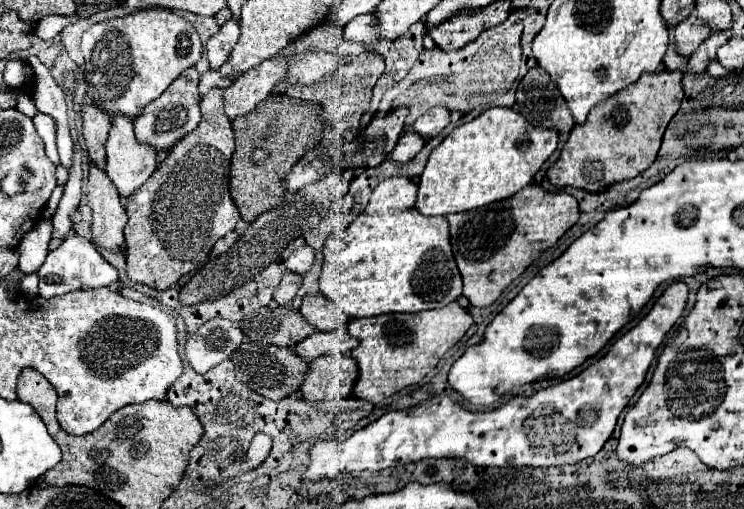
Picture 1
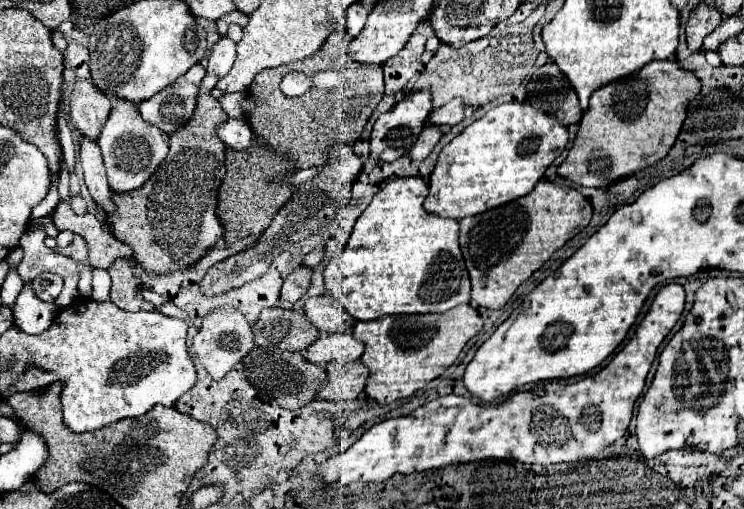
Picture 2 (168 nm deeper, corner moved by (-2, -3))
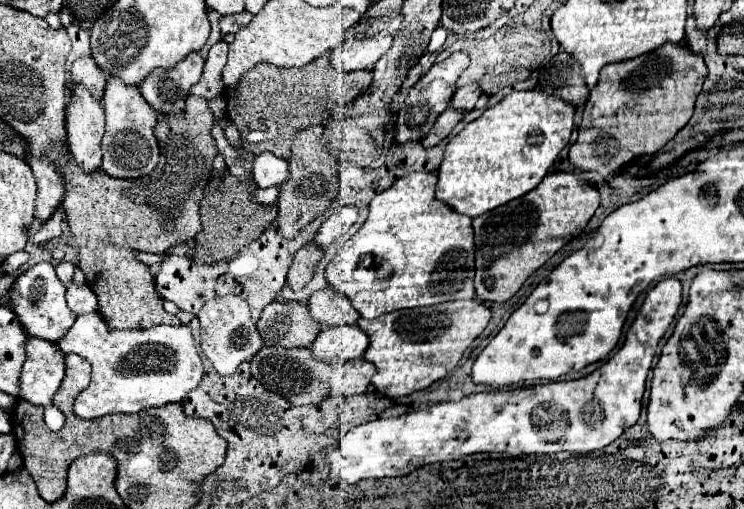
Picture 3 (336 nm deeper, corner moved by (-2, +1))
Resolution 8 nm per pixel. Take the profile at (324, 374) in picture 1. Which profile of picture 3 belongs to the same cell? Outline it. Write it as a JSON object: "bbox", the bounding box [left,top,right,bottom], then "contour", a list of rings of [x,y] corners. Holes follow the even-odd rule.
{"bbox":[330,359,374,395],"contour":[[[354,359],[332,367],[330,395],[358,395],[364,393],[374,375],[374,365],[366,359]]]}

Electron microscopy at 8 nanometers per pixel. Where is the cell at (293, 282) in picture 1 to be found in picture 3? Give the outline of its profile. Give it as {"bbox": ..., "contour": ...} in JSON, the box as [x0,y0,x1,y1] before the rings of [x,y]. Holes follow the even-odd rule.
{"bbox":[286,243,322,291],"contour":[[[314,243],[304,245],[296,255],[294,261],[288,269],[288,277],[286,277],[286,285],[292,291],[300,291],[306,287],[306,283],[312,279],[316,263],[322,259],[322,249],[316,247]]]}

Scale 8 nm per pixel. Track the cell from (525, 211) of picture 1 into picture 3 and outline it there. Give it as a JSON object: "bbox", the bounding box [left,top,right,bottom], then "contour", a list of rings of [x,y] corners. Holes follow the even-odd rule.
{"bbox":[472,173,600,301],"contour":[[[548,173],[530,193],[472,219],[476,255],[476,297],[482,301],[508,301],[522,283],[542,267],[572,237],[584,231],[600,205],[596,187],[572,173]]]}

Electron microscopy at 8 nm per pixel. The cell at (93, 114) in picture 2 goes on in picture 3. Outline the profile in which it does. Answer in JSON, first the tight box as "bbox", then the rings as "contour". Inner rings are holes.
{"bbox":[70,57,106,101],"contour":[[[80,57],[78,61],[74,61],[70,77],[72,77],[74,85],[86,87],[94,99],[98,99],[98,101],[102,99],[104,87],[106,87],[106,77],[100,71],[100,67],[96,67],[96,63],[92,63],[92,57]]]}

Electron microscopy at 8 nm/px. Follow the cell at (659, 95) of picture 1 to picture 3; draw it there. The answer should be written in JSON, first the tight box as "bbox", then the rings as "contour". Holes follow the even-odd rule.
{"bbox":[568,43,708,177],"contour":[[[672,43],[632,61],[604,67],[582,111],[578,141],[568,153],[570,163],[580,171],[596,171],[608,177],[618,173],[634,157],[656,153],[692,117],[694,101],[702,91],[706,75],[708,69],[700,53],[690,53],[688,47]],[[640,141],[648,143],[642,145]]]}

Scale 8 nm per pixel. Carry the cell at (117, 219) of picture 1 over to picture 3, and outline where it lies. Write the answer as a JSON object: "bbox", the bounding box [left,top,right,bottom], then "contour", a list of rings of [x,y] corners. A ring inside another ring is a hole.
{"bbox":[66,87,104,173],"contour":[[[72,87],[72,91],[72,101],[66,107],[68,147],[76,163],[86,173],[94,173],[100,169],[102,161],[100,139],[104,135],[104,109],[84,87]]]}

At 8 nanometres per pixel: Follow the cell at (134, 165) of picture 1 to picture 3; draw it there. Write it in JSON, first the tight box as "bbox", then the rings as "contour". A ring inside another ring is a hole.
{"bbox":[102,79,160,179],"contour":[[[108,79],[104,99],[102,99],[104,111],[106,111],[106,133],[102,137],[102,171],[110,177],[118,179],[132,179],[148,175],[160,157],[158,139],[154,135],[156,127],[156,111],[148,107],[144,97],[140,95],[138,87],[126,87],[120,83],[120,79]]]}

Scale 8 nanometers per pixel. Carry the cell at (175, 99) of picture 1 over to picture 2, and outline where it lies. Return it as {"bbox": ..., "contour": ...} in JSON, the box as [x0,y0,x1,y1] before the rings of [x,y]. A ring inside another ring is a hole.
{"bbox":[138,63,206,135],"contour":[[[200,63],[190,67],[174,85],[168,85],[164,91],[156,93],[152,99],[146,99],[138,105],[144,121],[156,125],[166,135],[172,135],[180,129],[194,113],[200,81],[206,71]]]}

